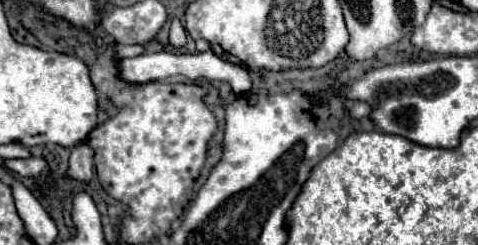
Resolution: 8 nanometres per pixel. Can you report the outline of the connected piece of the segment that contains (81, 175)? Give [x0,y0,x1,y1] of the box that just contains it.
[65,143,93,183]

